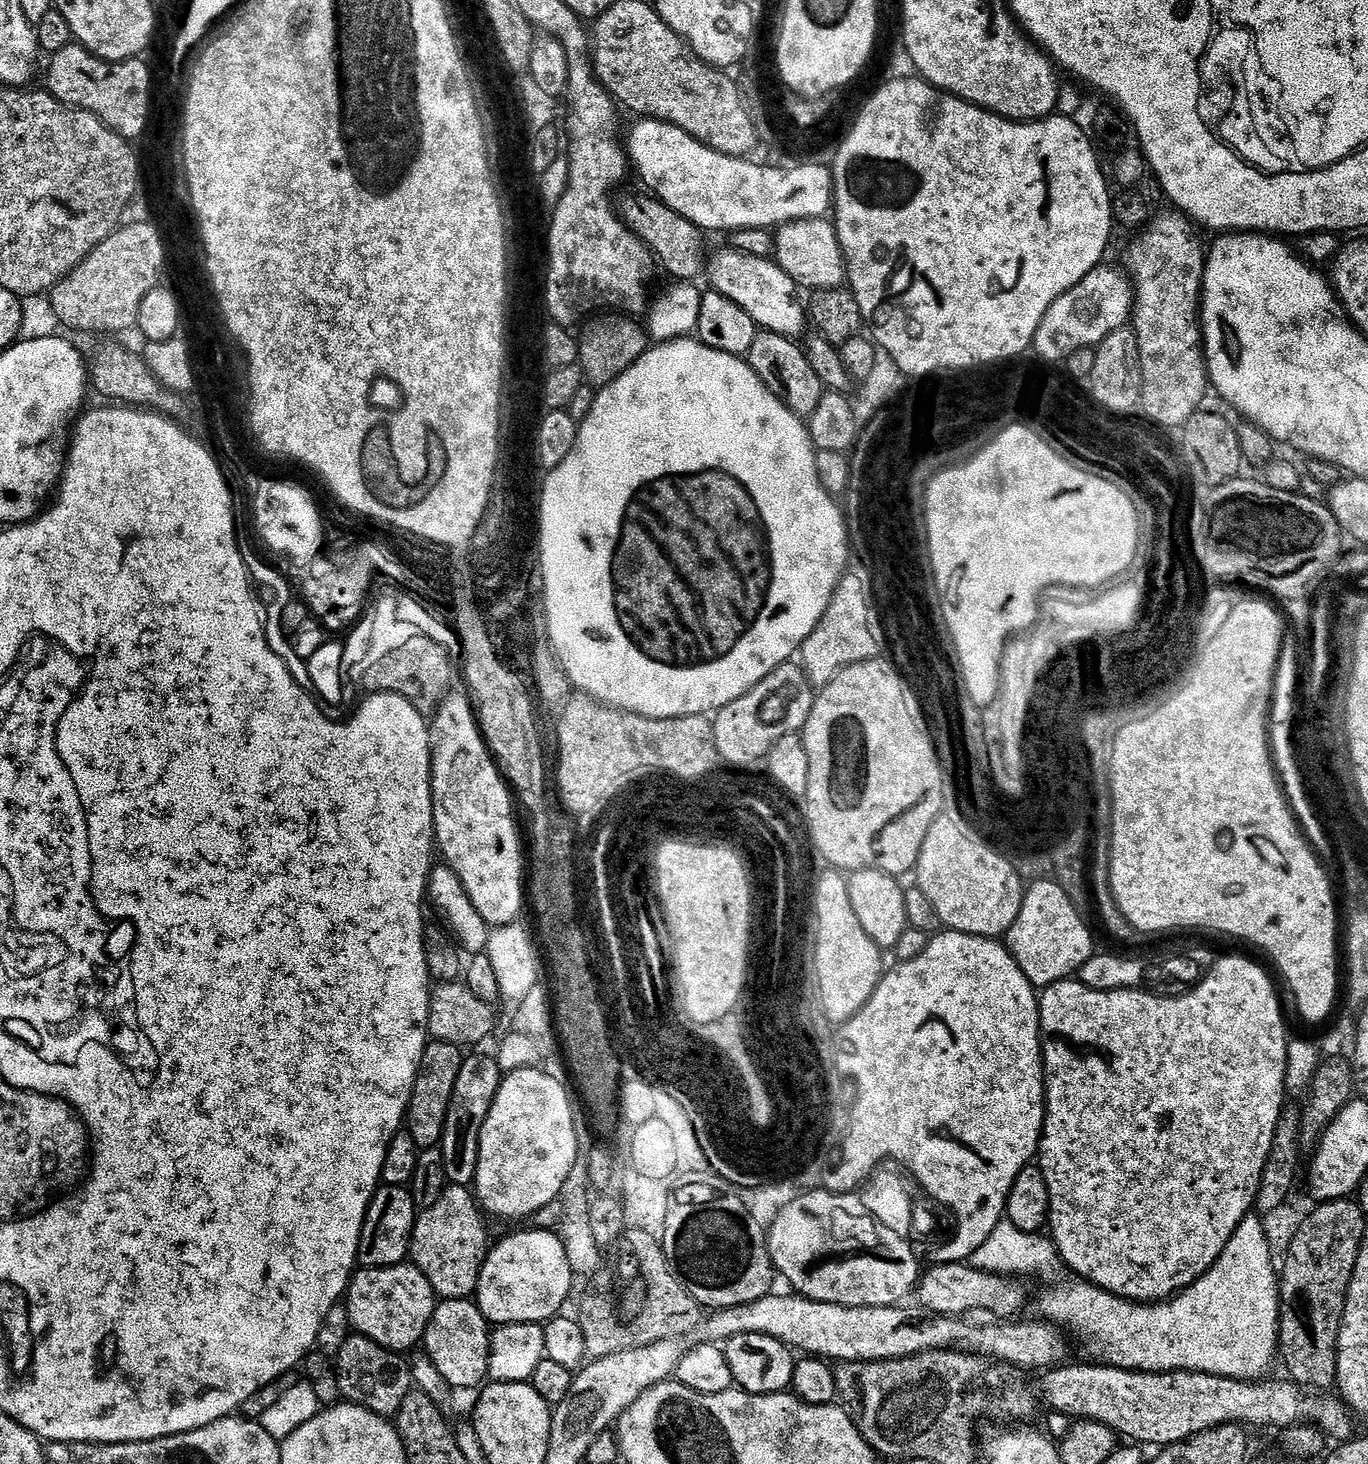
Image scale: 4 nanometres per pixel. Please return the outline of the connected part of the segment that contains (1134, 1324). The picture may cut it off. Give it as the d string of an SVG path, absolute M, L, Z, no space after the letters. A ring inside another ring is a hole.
M1242 1221L1244 1232L1240 1232L1240 1240L1256 1240L1256 1244L1232 1244L1232 1252L1228 1256L1220 1256L1224 1264L1213 1264L1195 1284L1183 1289L1179 1294L1163 1302L1137 1302L1114 1292L1108 1292L1099 1288L1087 1278L1072 1278L1076 1280L1060 1280L1052 1284L1040 1296L1039 1315L1045 1321L1051 1322L1061 1329L1066 1330L1069 1337L1076 1336L1076 1340L1089 1352L1091 1359L1097 1364L1107 1364L1109 1368L1125 1368L1131 1372L1201 1372L1211 1376L1225 1376L1231 1380L1245 1382L1260 1382L1272 1368L1272 1363L1278 1360L1278 1345L1280 1342L1280 1319L1281 1319L1281 1289L1278 1287L1278 1268L1272 1265L1272 1247L1270 1240L1260 1240L1260 1229L1256 1224L1246 1224Z

